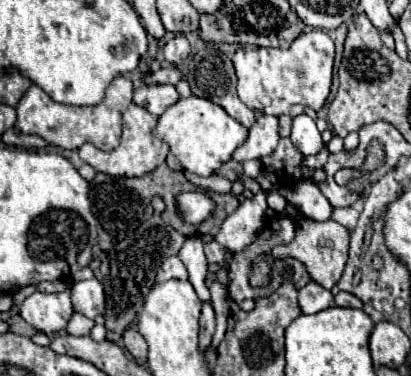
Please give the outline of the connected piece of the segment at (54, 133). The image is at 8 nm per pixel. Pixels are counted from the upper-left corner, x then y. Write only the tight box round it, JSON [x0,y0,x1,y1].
[16,76,134,150]

